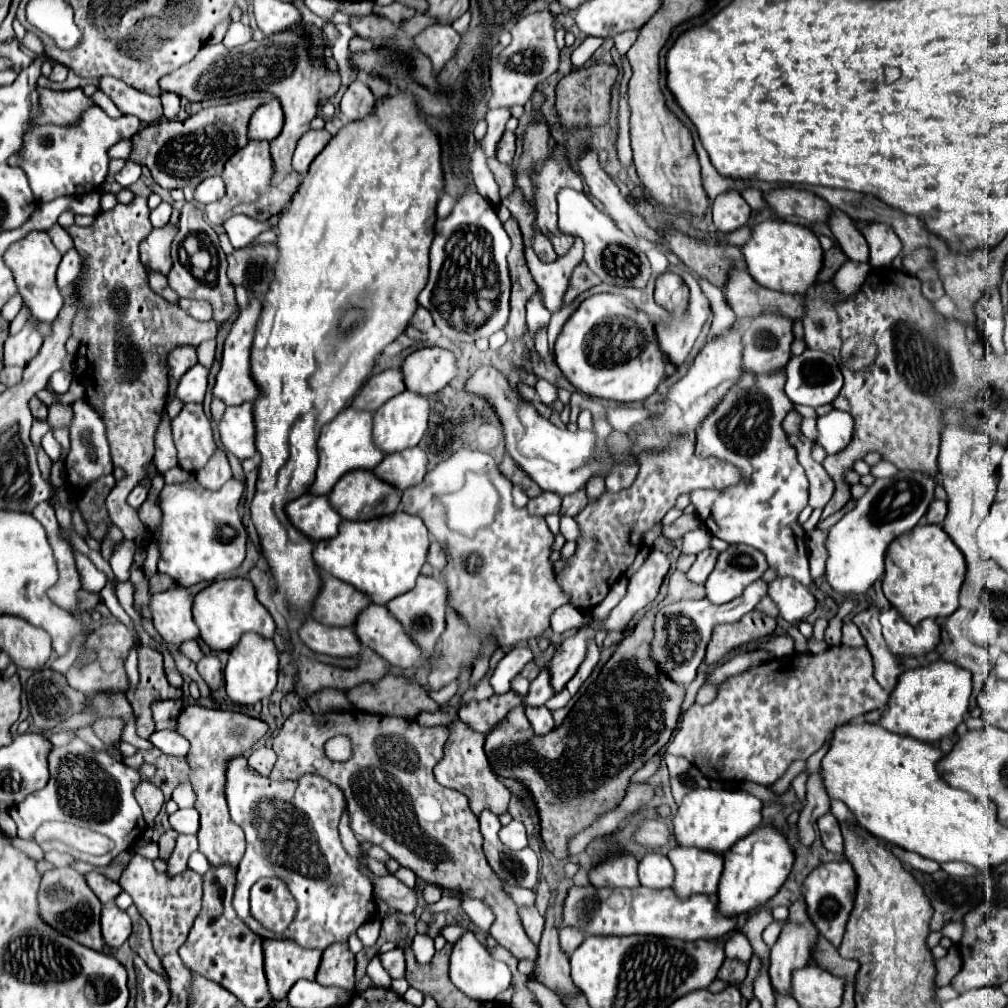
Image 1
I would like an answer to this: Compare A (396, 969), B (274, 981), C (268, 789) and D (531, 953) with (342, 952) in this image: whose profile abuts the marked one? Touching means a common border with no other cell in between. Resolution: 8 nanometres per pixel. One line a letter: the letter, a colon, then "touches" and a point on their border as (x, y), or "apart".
A: apart
B: touches (318, 966)
C: touches (334, 943)
D: apart

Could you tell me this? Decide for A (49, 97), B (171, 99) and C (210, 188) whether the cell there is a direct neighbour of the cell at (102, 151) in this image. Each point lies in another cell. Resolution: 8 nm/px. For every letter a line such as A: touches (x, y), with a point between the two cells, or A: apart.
A: touches (67, 126)
B: apart
C: apart

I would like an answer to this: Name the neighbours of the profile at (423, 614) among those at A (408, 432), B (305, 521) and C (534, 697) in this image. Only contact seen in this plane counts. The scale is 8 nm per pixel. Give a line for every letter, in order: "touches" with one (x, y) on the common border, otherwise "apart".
A: apart
B: apart
C: apart

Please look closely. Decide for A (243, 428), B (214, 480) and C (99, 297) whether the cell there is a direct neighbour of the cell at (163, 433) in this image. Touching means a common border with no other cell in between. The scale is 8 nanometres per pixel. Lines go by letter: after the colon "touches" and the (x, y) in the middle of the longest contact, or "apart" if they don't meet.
A: apart
B: apart
C: touches (156, 434)

